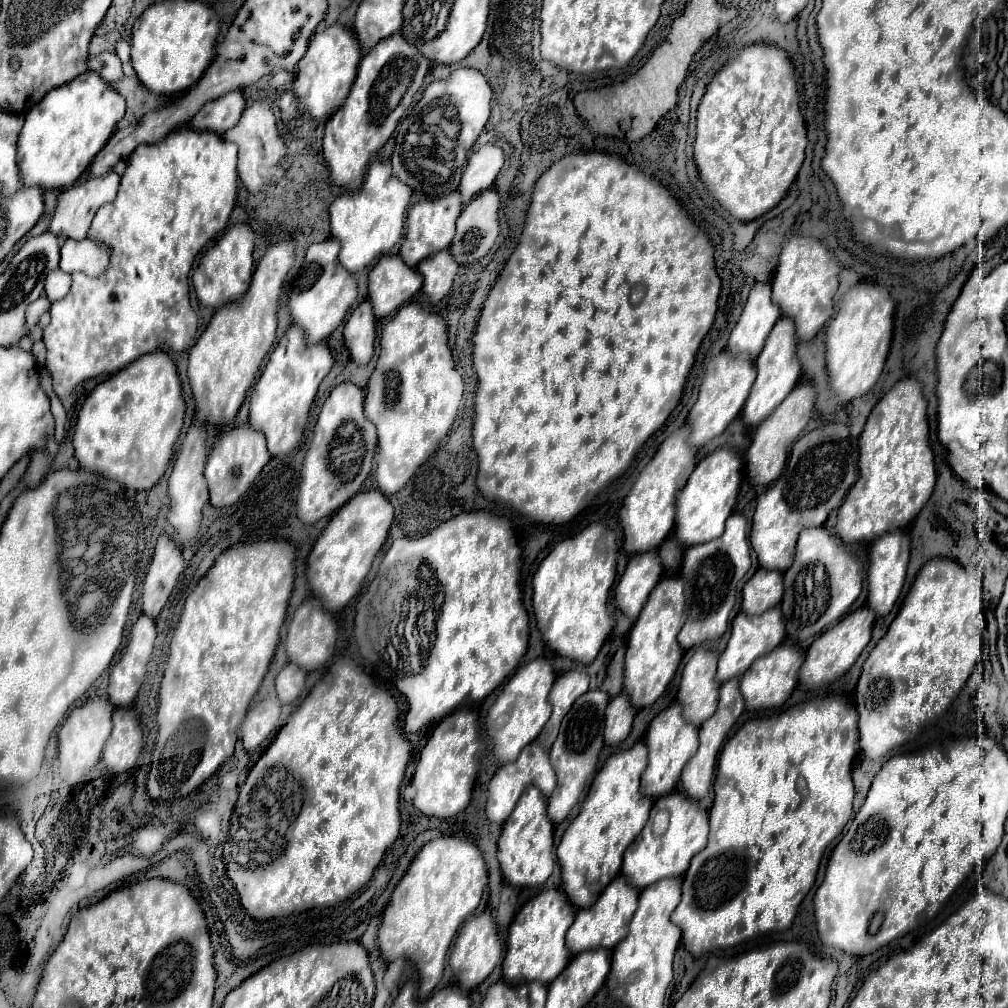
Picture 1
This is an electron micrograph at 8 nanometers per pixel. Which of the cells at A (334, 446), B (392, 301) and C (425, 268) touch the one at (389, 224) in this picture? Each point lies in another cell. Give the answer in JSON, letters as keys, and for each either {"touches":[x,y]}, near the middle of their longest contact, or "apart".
{"A":"apart","B":{"touches":[376,261]},"C":"apart"}

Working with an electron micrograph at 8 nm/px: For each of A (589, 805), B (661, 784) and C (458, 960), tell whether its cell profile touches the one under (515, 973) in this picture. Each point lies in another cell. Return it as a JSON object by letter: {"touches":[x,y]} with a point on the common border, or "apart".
{"A":{"touches":[568,898]},"B":"apart","C":{"touches":[504,952]}}

